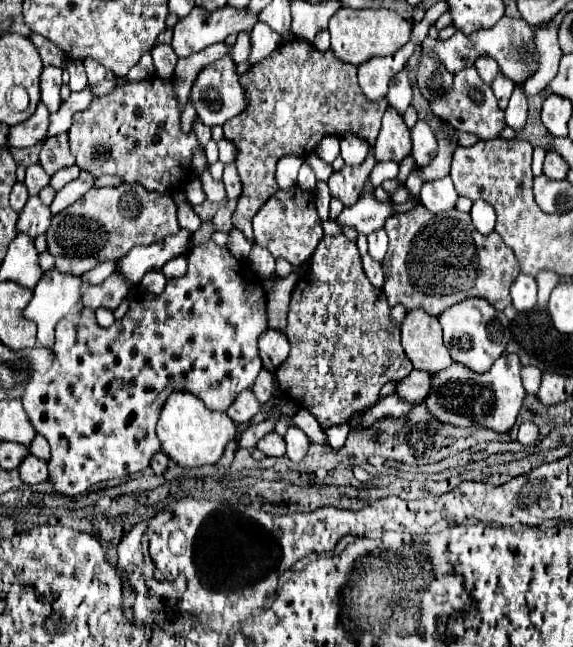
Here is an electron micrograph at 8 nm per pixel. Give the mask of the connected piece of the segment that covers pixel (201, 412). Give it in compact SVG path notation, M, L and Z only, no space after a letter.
M172 392L166 400L160 420L158 420L158 438L162 442L162 450L176 460L182 468L196 468L206 464L216 464L226 446L236 436L236 424L228 418L226 412L214 412L204 406L202 400L192 396L190 392Z

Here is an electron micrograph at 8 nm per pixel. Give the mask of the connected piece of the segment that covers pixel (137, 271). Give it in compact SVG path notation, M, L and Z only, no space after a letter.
M180 230L174 236L166 236L164 242L158 242L158 244L152 244L146 248L136 246L124 258L118 260L114 274L122 276L124 280L130 280L130 284L138 286L146 272L162 270L162 266L168 260L180 256L188 248L190 236L192 234L188 230Z

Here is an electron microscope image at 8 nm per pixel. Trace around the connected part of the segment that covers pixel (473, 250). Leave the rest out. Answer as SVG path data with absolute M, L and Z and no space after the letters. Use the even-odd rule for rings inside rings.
M420 204L408 212L392 214L386 220L384 230L390 238L390 248L388 248L388 254L382 262L382 268L386 274L384 294L386 294L390 306L402 304L406 310L422 308L424 312L428 312L432 316L440 316L440 312L444 308L448 308L464 298L470 298L470 296L484 298L498 310L506 310L508 306L512 306L510 286L520 274L520 264L514 258L514 252L502 242L502 238L496 232L482 236L472 226L470 214L462 214L458 210L432 214L430 210L426 210Z

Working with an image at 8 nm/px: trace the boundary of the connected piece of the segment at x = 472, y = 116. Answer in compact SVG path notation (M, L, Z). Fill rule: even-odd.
M470 66L470 68L460 70L458 74L454 74L454 86L452 86L452 90L446 96L442 96L436 102L432 102L430 108L432 108L432 112L436 116L440 116L442 120L450 122L454 128L458 128L462 132L468 132L468 134L478 136L482 140L500 138L504 128L494 128L494 122L488 122L488 116L482 116L482 100L478 100L480 92L482 92L482 80L478 78L476 68Z

